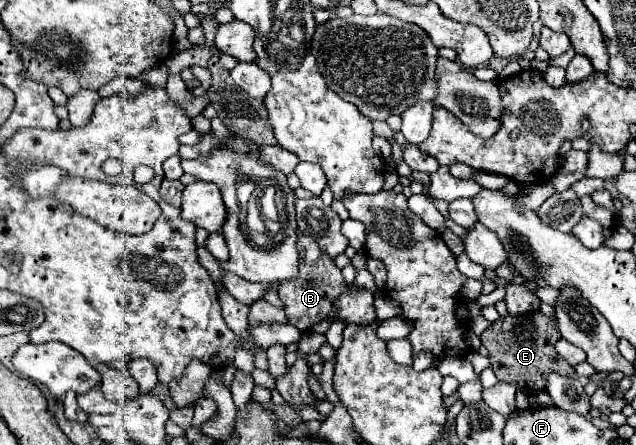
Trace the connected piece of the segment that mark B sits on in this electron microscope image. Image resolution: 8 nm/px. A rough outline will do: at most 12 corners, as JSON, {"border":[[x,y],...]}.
{"border":[[299,236],[299,274],[281,282],[289,324],[325,320],[347,290],[313,238]]}

